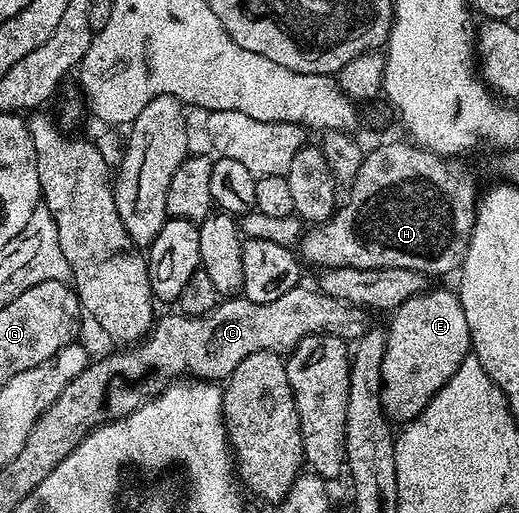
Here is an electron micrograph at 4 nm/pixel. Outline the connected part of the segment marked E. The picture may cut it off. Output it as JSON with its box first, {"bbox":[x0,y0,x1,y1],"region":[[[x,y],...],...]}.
{"bbox":[382,290,471,422],"region":[[[433,290],[424,291],[418,296],[410,296],[408,302],[393,309],[391,316],[394,317],[386,328],[386,349],[382,367],[382,405],[391,421],[409,422],[426,409],[430,399],[446,385],[448,378],[456,374],[460,362],[464,362],[464,358],[471,355],[468,318],[464,318],[462,303],[453,291],[433,292]]]}

